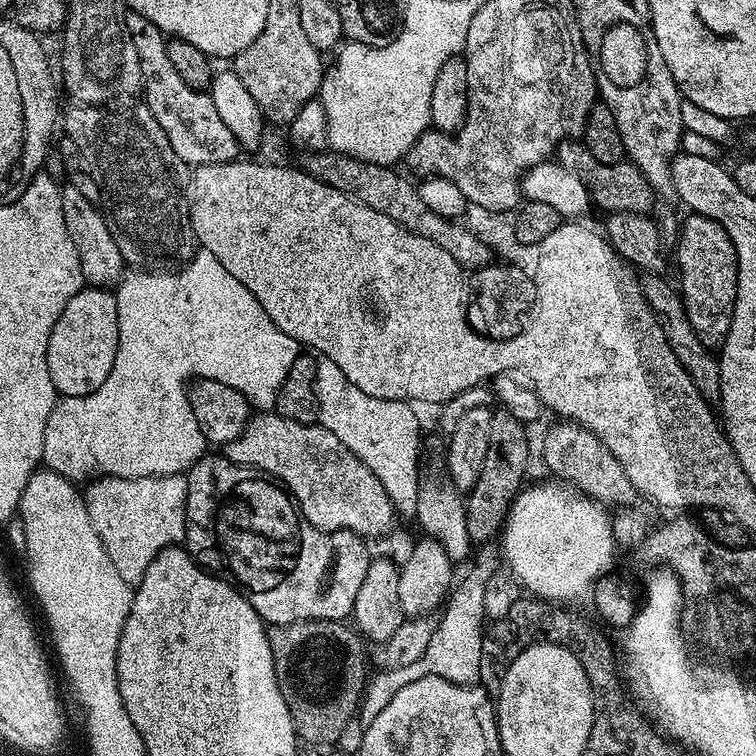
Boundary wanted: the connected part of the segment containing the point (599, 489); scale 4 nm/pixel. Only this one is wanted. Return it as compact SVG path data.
M556 422L552 429L544 436L544 445L540 452L544 455L544 464L549 468L553 477L559 478L565 484L571 484L573 488L584 496L589 496L598 504L603 504L608 510L621 510L635 505L638 500L636 488L626 478L626 470L606 450L606 446L597 436L590 434L580 424L571 422Z

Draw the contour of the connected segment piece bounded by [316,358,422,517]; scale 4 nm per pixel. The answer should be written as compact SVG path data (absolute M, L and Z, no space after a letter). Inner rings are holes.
M323 358L316 362L316 401L321 428L330 430L346 450L350 450L378 478L401 517L411 517L416 510L420 477L420 420L411 403L362 394L334 362Z

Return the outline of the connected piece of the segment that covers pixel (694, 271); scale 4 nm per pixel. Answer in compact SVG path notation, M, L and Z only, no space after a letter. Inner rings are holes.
M697 216L687 217L689 220L679 225L676 243L676 264L680 267L680 284L678 291L684 301L686 318L690 318L690 326L694 326L694 334L698 334L698 342L713 350L723 348L726 334L730 334L730 322L734 318L734 302L738 290L738 266L734 242L730 242L730 234L714 218Z

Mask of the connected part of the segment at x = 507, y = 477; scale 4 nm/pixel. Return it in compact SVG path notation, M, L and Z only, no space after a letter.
M500 406L493 411L488 445L486 446L486 462L482 462L482 474L478 474L478 482L474 482L471 492L467 493L464 504L465 524L468 537L473 542L488 540L499 533L507 519L508 510L516 493L525 487L524 475L528 472L528 432L525 421L514 418L507 408Z

